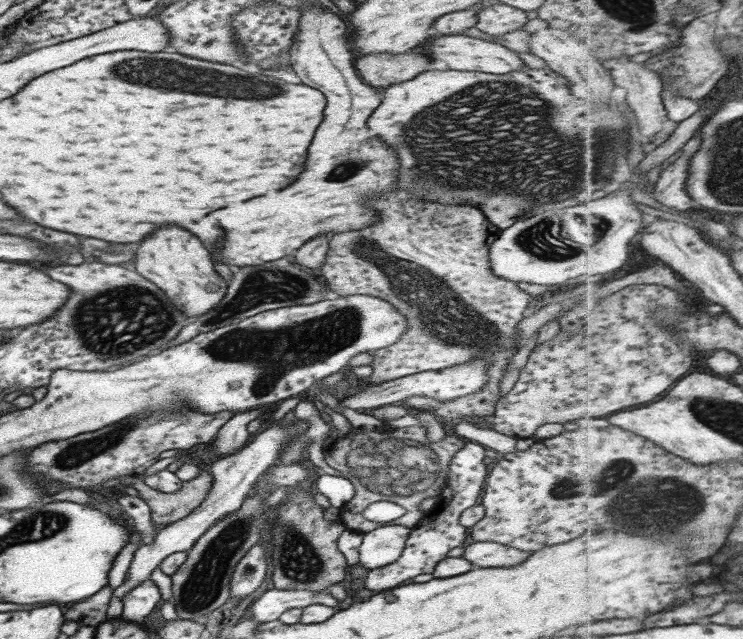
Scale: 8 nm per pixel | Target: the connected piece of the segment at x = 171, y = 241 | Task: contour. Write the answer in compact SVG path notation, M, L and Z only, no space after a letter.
M161 226L139 242L135 252L135 270L143 278L151 280L171 300L175 310L192 320L215 309L228 286L228 282L219 278L213 270L209 252L203 248L203 244L193 234L177 226Z

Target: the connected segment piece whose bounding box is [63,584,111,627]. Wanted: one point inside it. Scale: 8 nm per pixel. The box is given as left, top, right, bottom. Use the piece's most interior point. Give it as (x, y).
(90, 611)

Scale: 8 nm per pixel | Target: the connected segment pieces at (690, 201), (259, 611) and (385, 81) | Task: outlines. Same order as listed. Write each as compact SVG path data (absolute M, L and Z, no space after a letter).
M680 156L659 174L657 183L654 186L653 198L663 206L676 210L693 211L693 206L697 204L694 198L686 191L687 179L690 175L690 158L691 156Z
M267 587L251 604L251 620L264 623L274 621L286 610L300 608L312 604L322 604L328 607L338 606L339 601L328 592L313 592L311 590L283 590Z
M405 52L405 54L369 54L359 60L353 59L357 76L369 86L391 86L395 82L405 82L427 68L429 58Z

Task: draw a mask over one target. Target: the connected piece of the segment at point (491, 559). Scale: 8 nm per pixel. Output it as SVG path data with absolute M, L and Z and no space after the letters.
M473 542L463 548L460 555L474 568L499 568L499 566L515 566L523 562L529 552L513 550L496 542Z

